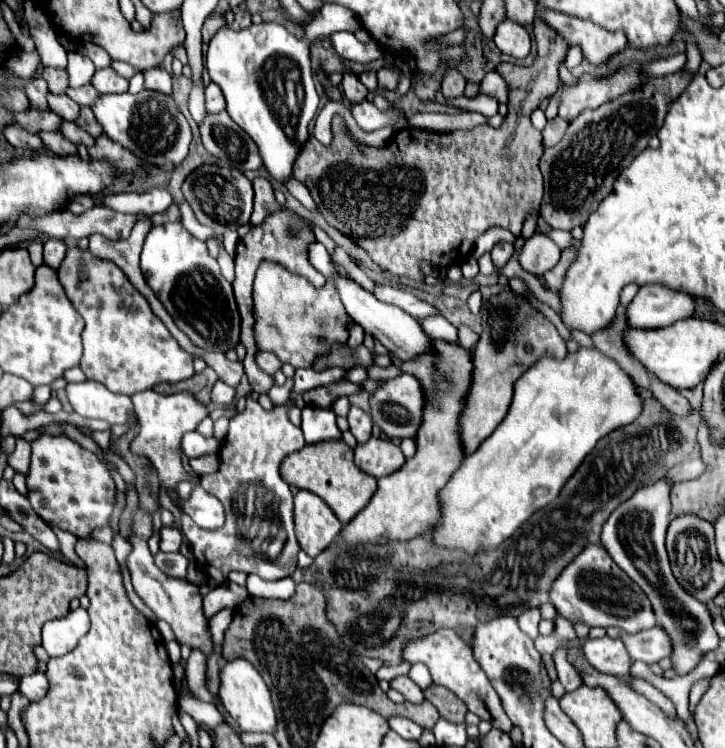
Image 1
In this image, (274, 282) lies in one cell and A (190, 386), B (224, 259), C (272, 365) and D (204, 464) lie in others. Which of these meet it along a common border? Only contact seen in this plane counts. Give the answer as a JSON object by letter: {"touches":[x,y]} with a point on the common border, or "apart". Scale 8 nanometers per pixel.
{"A":"apart","B":"apart","C":{"touches":[273,353]},"D":"apart"}

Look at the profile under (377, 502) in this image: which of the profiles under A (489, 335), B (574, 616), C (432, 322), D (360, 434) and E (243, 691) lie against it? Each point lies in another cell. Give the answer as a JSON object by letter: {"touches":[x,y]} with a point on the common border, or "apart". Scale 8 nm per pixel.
{"A":{"touches":[464,404]},"B":"apart","C":{"touches":[444,340]},"D":"apart","E":"apart"}

